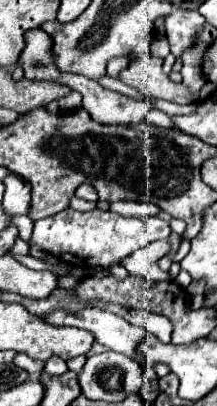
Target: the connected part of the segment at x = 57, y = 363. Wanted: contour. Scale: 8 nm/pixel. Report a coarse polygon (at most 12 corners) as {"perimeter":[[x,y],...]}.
{"perimeter":[[51,357],[43,371],[47,375],[61,375],[67,365],[61,357]]}

